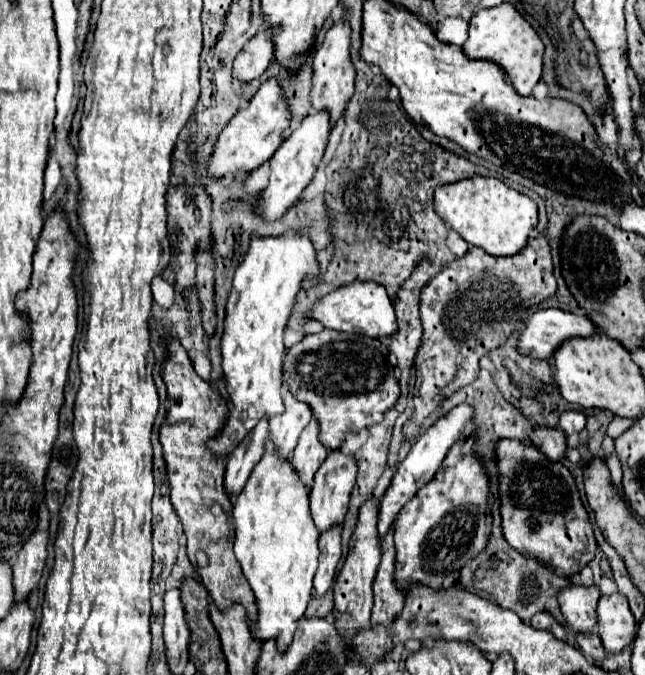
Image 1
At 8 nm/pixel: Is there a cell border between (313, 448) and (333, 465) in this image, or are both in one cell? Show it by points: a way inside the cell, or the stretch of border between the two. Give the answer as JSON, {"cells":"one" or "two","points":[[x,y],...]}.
{"cells":"two","points":[[310,489],[313,486],[313,479],[315,473],[317,472],[317,469],[320,468],[320,466],[324,463],[325,457],[328,455],[329,449]]}

